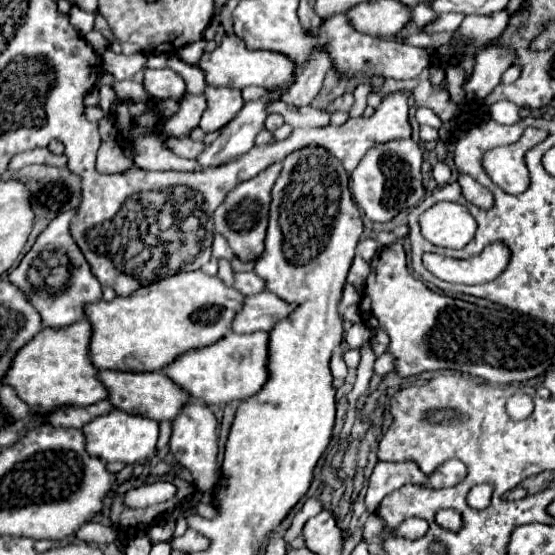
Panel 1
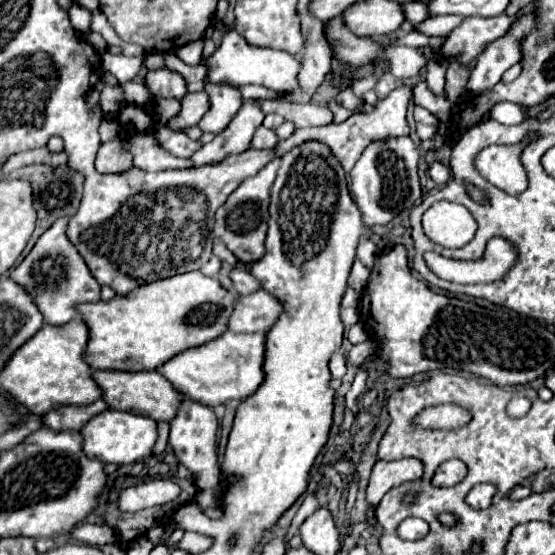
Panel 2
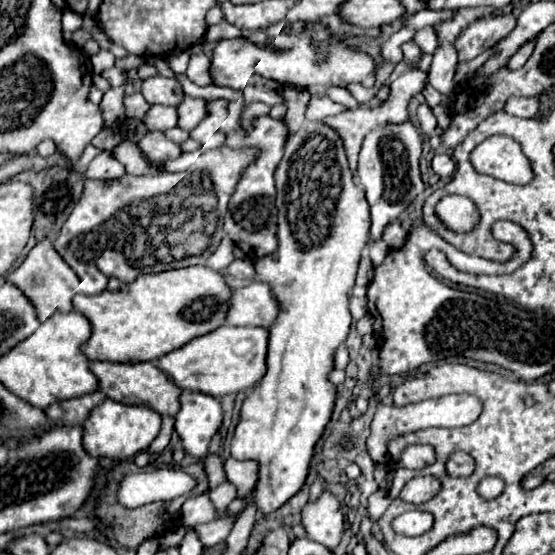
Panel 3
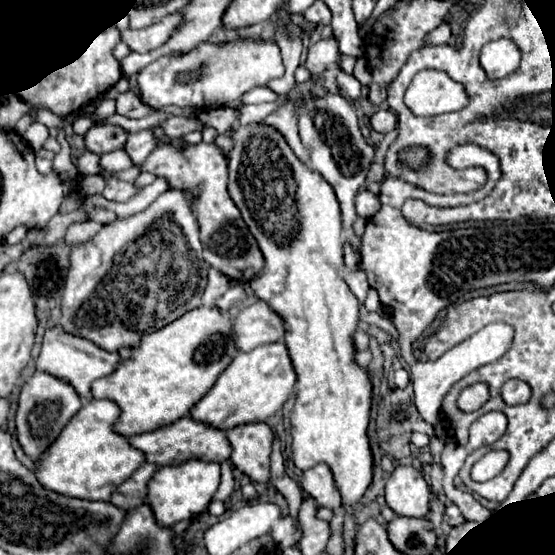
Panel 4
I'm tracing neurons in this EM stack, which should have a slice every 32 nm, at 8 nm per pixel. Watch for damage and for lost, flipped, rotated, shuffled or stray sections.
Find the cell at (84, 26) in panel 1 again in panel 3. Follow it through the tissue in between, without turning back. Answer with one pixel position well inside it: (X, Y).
(72, 22)

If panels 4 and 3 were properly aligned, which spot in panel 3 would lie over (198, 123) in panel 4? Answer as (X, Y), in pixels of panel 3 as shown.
(270, 96)

